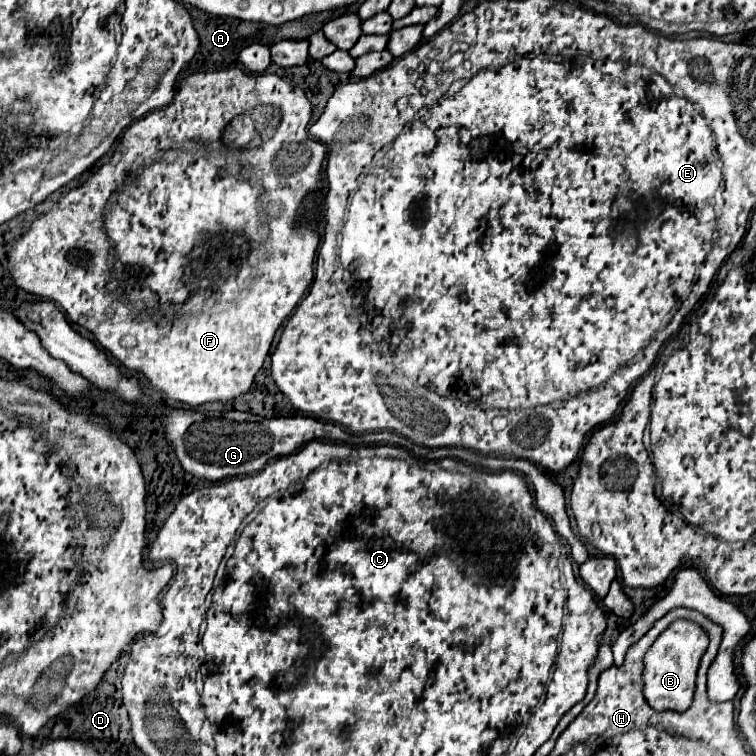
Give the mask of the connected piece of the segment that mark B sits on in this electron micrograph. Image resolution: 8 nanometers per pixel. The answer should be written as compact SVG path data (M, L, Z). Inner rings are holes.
M674 620L650 646L644 656L644 700L656 710L672 710L672 712L686 712L692 704L694 688L696 688L696 674L700 660L708 648L708 634L692 620Z

